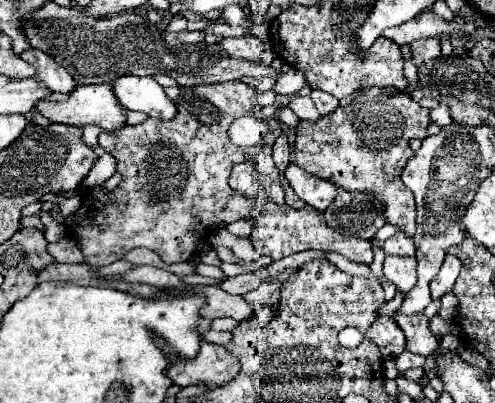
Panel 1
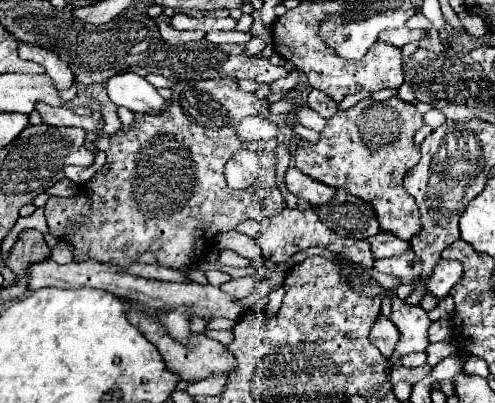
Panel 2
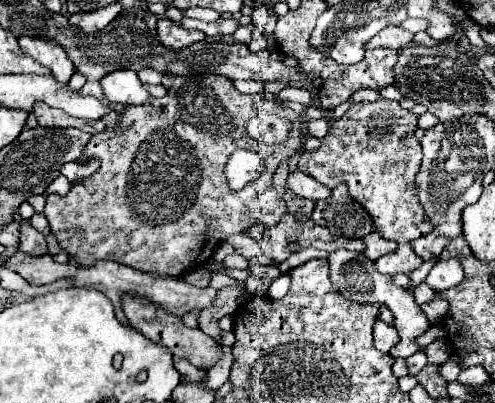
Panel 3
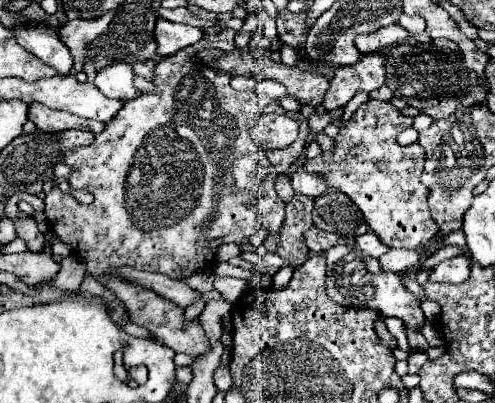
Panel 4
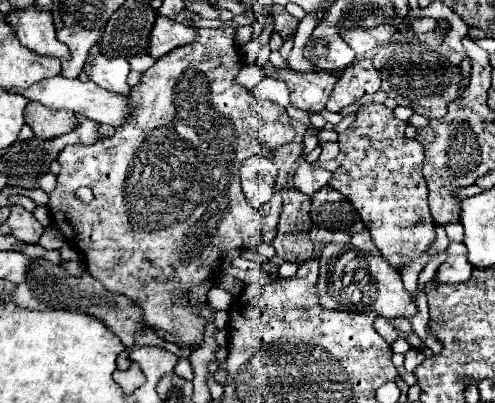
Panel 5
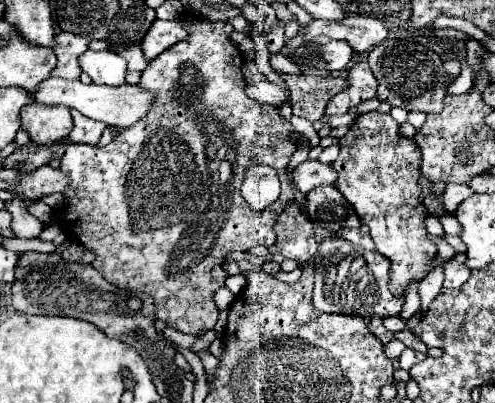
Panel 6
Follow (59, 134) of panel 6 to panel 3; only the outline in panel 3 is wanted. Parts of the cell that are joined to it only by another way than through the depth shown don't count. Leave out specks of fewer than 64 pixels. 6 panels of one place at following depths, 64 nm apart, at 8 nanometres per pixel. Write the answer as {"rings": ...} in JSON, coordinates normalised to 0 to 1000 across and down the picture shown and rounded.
{"rings":[[[73,253],[69,258],[69,273],[65,273],[73,288],[77,288],[77,308],[81,313],[93,313],[93,318],[162,318],[162,323],[174,323],[174,298],[162,298],[162,293],[149,293],[133,278],[121,278],[117,268],[101,268],[93,258],[81,258]]]}

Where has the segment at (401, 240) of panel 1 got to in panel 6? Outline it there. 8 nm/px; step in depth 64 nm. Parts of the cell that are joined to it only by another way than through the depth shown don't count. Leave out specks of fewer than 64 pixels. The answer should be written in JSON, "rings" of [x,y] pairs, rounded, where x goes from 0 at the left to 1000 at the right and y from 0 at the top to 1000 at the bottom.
{"rings":[[[731,561],[723,571],[691,571],[687,586],[703,600],[711,600],[719,615],[735,615],[735,620],[756,620],[752,591],[743,581],[743,561]]]}

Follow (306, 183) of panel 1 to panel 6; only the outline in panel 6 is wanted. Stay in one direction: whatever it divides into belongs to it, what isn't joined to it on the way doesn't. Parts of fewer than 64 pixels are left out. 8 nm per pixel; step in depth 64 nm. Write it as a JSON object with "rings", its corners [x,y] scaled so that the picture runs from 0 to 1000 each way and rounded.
{"rings":[[[618,397],[590,427],[590,452],[610,481],[622,481],[630,467],[642,467],[646,457],[675,457],[675,447],[679,422],[663,407],[646,407],[642,397]]]}

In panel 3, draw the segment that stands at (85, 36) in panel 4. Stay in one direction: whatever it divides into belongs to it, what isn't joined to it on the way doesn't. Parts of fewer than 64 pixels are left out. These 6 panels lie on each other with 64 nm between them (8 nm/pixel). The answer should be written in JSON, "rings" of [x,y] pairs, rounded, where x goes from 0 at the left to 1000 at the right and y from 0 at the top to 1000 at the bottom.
{"rings":[[[218,10],[218,20],[198,20],[194,30],[158,30],[141,40],[141,60],[158,65],[166,79],[206,74],[218,55],[226,55],[246,25],[246,10]]]}

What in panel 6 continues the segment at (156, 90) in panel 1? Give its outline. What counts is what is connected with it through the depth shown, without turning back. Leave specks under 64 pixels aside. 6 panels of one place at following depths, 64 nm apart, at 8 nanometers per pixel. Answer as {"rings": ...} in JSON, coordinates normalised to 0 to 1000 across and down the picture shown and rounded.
{"rings":[[[174,124],[162,139],[162,164],[186,194],[190,208],[214,208],[214,213],[251,208],[255,149],[246,139],[238,139],[234,129],[222,129],[222,124],[206,124],[206,129]]]}

